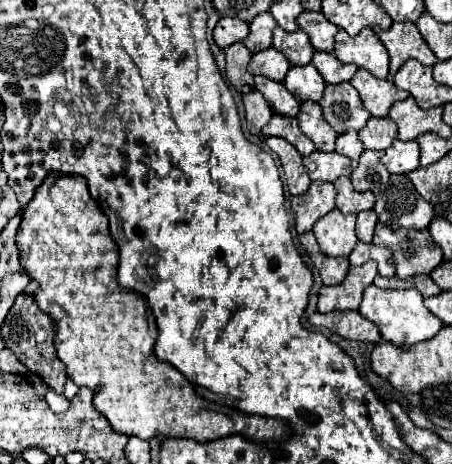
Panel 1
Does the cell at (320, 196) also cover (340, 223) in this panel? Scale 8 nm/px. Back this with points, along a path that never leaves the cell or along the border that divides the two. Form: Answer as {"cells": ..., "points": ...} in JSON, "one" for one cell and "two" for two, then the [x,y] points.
{"cells":"two","points":[[312,231],[313,226],[321,218],[323,218],[323,216],[326,216],[327,214],[329,214],[329,212],[332,212],[336,207]]}

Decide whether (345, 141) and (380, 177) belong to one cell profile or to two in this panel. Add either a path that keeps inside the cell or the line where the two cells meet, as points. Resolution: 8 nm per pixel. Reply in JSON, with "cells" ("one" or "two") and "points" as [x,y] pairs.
{"cells":"two","points":[[352,169],[355,169],[357,167],[359,158],[361,157],[361,154],[364,152],[364,149]]}

